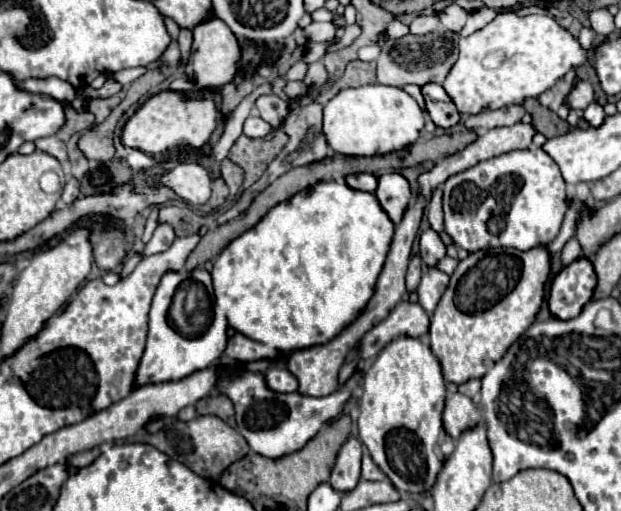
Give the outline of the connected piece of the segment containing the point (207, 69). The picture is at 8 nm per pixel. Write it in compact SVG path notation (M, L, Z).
M211 16L207 22L199 24L193 30L193 48L191 50L193 52L185 66L185 74L187 74L187 80L191 80L199 90L215 90L217 92L235 78L237 66L241 60L241 48L239 48L235 34L217 16Z

